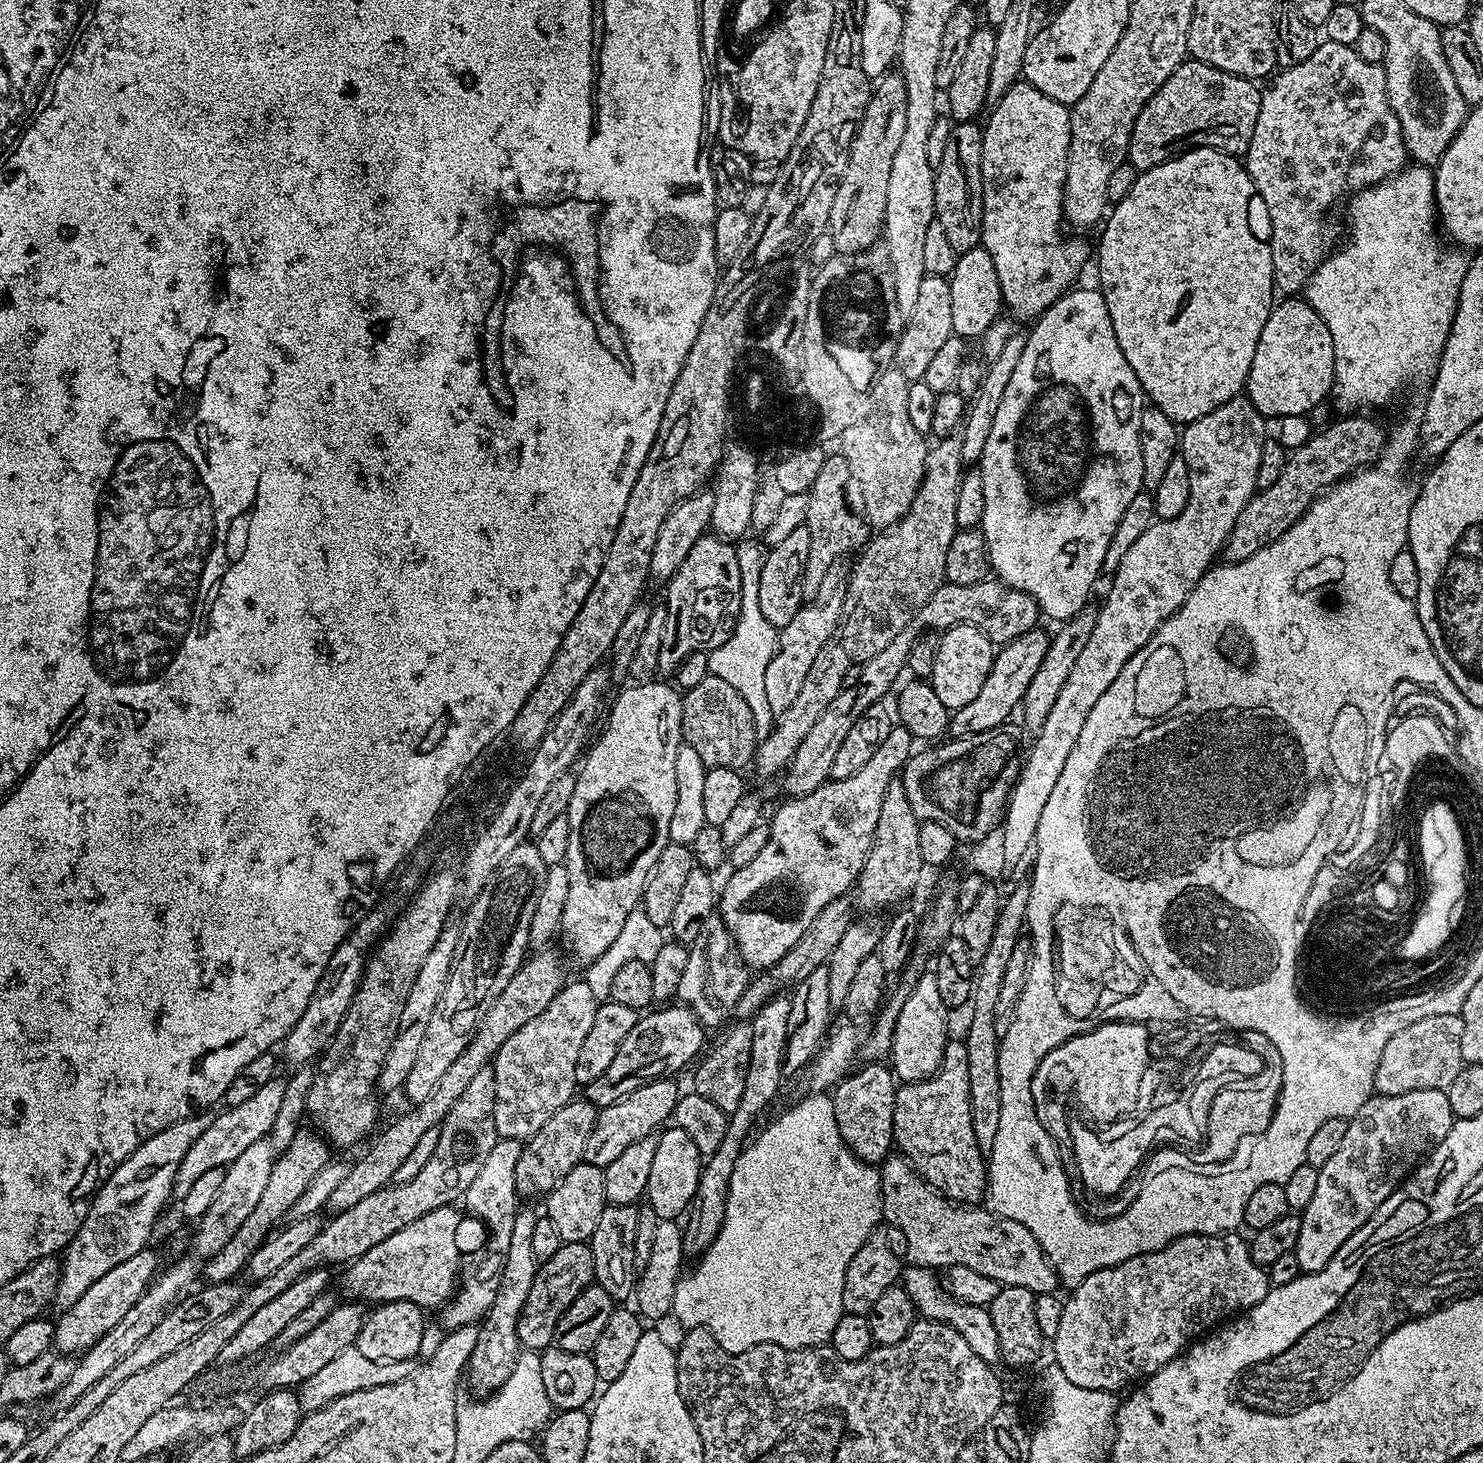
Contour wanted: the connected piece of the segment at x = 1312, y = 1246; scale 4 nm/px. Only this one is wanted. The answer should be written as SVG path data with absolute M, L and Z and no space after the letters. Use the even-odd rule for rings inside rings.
M1442 1088L1430 1090L1410 1090L1392 1096L1373 1094L1368 1101L1361 1106L1358 1114L1354 1114L1348 1120L1346 1138L1342 1138L1342 1146L1334 1153L1330 1162L1326 1162L1319 1168L1318 1186L1315 1187L1314 1198L1304 1208L1300 1216L1300 1229L1298 1230L1298 1242L1296 1243L1296 1257L1301 1273L1317 1272L1322 1270L1334 1258L1334 1254L1365 1224L1373 1214L1390 1198L1390 1194L1399 1188L1410 1173L1434 1151L1450 1134L1454 1123L1454 1117L1450 1110L1450 1098L1447 1091Z

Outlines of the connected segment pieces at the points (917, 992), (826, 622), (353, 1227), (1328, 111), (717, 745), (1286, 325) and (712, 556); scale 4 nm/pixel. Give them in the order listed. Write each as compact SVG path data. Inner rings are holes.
M923 975L908 995L902 1006L902 1014L898 1014L898 1022L894 1026L890 1067L897 1081L916 1084L920 1080L929 1080L939 1070L950 1039L948 1016L950 1010L942 1002L942 994L938 994L935 975Z
M823 604L800 608L798 614L794 614L794 622L779 629L776 653L766 668L766 699L770 701L773 717L780 717L786 714L786 710L790 710L798 698L798 690L802 690L802 681L806 679L810 666L814 666L814 658L818 658L818 650L826 646L830 634L836 628L837 605ZM820 606L821 608L816 608Z
M493 1065L480 1067L470 1080L470 1083L460 1095L460 1098L449 1108L440 1125L438 1143L429 1161L415 1175L410 1183L391 1185L382 1188L362 1198L356 1205L347 1210L339 1211L330 1224L322 1228L304 1249L287 1260L270 1276L251 1283L246 1288L240 1301L234 1308L218 1318L215 1323L204 1329L195 1338L200 1340L200 1348L204 1352L212 1352L212 1357L219 1359L219 1354L226 1342L241 1330L247 1321L261 1306L274 1300L278 1294L292 1286L298 1278L328 1264L345 1265L361 1257L372 1246L385 1245L387 1241L398 1235L403 1227L422 1218L424 1214L432 1213L434 1209L443 1208L459 1199L459 1192L468 1188L470 1182L482 1168L482 1162L490 1154L497 1142L494 1126L494 1100L497 1097L496 1071Z
M1322 42L1318 46L1318 50L1314 50L1314 54L1310 54L1310 58L1306 58L1306 62L1302 62L1302 66L1298 66L1293 72L1287 73L1277 82L1273 88L1270 88L1268 95L1268 109L1262 118L1262 122L1258 126L1255 136L1248 141L1248 151L1246 153L1246 167L1255 195L1264 203L1264 208L1268 211L1268 224L1272 227L1272 236L1270 235L1270 243L1272 245L1272 269L1276 275L1276 288L1284 291L1284 294L1296 294L1296 292L1305 287L1306 281L1310 275L1310 270L1315 269L1318 261L1321 259L1320 253L1320 215L1328 208L1328 203L1332 198L1340 192L1340 180L1344 180L1352 172L1352 167L1357 164L1360 167L1360 184L1371 186L1379 183L1381 180L1390 176L1397 171L1396 164L1403 165L1406 160L1406 150L1400 143L1393 140L1392 130L1389 127L1387 118L1384 116L1382 102L1380 101L1380 80L1342 80L1342 44L1329 44Z
M704 674L688 693L683 693L680 735L683 743L694 746L694 751L707 769L743 769L743 764L753 763L758 747L754 714L750 714L746 698L742 698L730 682L722 682L722 678L711 674Z
M1284 298L1284 301L1277 303L1272 309L1270 318L1266 318L1266 326L1262 326L1262 338L1258 338L1258 350L1254 350L1254 362L1250 362L1250 374L1246 385L1246 395L1251 400L1252 405L1260 411L1260 415L1265 418L1279 418L1282 416L1303 416L1307 417L1308 412L1312 412L1324 399L1328 392L1333 391L1336 382L1336 367L1334 366L1334 338L1330 338L1330 330L1326 326L1323 316L1318 314L1318 310L1308 304L1304 298Z
M714 534L698 538L698 542L694 542L694 550L690 550L686 562L678 566L672 579L667 581L666 588L668 588L666 603L669 613L666 617L666 630L663 631L657 664L657 673L661 677L674 675L695 652L707 654L722 646L722 642L726 642L726 638L732 633L732 627L740 619L740 575L736 544Z

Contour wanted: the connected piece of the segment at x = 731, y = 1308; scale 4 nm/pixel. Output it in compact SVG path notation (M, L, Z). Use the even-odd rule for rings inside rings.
M816 1092L813 1096L802 1097L793 1108L786 1109L756 1141L754 1140L740 1153L734 1166L734 1174L730 1174L724 1224L716 1235L715 1242L699 1259L700 1266L696 1273L689 1280L687 1277L676 1290L675 1315L680 1315L681 1322L688 1328L708 1329L712 1339L727 1352L745 1352L755 1344L777 1344L786 1349L827 1345L834 1334L834 1326L838 1326L840 1317L845 1313L842 1290L846 1278L846 1266L850 1266L850 1258L858 1254L858 1250L877 1229L879 1224L876 1223L882 1220L884 1197L880 1173L865 1160L859 1160L845 1144L838 1130L838 1122L834 1118L834 1102L828 1094L823 1096L822 1093Z

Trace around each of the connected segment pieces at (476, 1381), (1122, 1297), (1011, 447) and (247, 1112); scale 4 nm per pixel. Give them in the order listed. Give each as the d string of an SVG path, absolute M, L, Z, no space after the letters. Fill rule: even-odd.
M504 1264L498 1273L500 1285L496 1297L479 1325L478 1340L468 1359L472 1363L472 1388L475 1388L476 1397L488 1397L497 1389L503 1389L512 1376L511 1372L517 1371L522 1345L516 1327L526 1294L530 1294L530 1286L534 1286L537 1267L538 1264Z
M1226 1232L1219 1236L1183 1236L1174 1242L1170 1242L1162 1250L1147 1252L1141 1256L1130 1258L1121 1264L1115 1264L1109 1268L1091 1272L1083 1280L1079 1281L1075 1287L1076 1289L1073 1290L1072 1297L1067 1297L1064 1300L1062 1323L1058 1325L1058 1334L1054 1337L1054 1344L1056 1344L1055 1367L1060 1368L1062 1374L1066 1374L1066 1378L1070 1378L1070 1382L1074 1382L1074 1386L1082 1386L1090 1391L1119 1393L1121 1391L1120 1388L1125 1387L1124 1389L1127 1389L1133 1382L1143 1381L1151 1376L1153 1372L1158 1371L1163 1364L1170 1362L1175 1356L1179 1356L1197 1334L1204 1334L1209 1330L1215 1329L1217 1325L1227 1321L1233 1314L1246 1310L1253 1304L1258 1303L1268 1292L1270 1281L1267 1271L1259 1268L1253 1262L1249 1241L1245 1237L1243 1240L1240 1234L1236 1232Z
M1080 288L1077 292L1065 291L1060 299L1047 305L1035 321L1036 332L1027 333L1022 358L1018 358L1018 367L1006 385L1002 402L998 402L998 414L994 414L994 426L990 426L990 438L987 439L984 456L978 462L978 473L988 499L980 524L988 544L991 571L1001 581L1033 594L1038 601L1039 611L1043 615L1045 612L1055 622L1067 622L1078 614L1084 604L1089 603L1091 596L1088 595L1096 584L1096 575L1101 575L1110 538L1114 530L1118 530L1118 522L1122 522L1126 506L1130 506L1133 498L1144 488L1139 422L1142 410L1146 407L1144 387L1138 382L1134 370L1130 370L1130 362L1126 362L1122 346L1118 346L1118 338L1110 322L1110 310L1106 310L1104 293L1092 288Z
M248 1099L239 1106L227 1107L223 1111L213 1117L205 1133L202 1134L201 1138L195 1140L193 1146L186 1152L186 1157L179 1164L174 1185L175 1191L179 1195L183 1196L186 1194L192 1187L192 1184L194 1184L194 1181L200 1178L201 1174L204 1174L212 1167L226 1167L230 1165L255 1140L271 1133L274 1128L272 1126L283 1113L281 1108L264 1108L264 1112L260 1112L258 1108L252 1110L250 1104L248 1104Z

